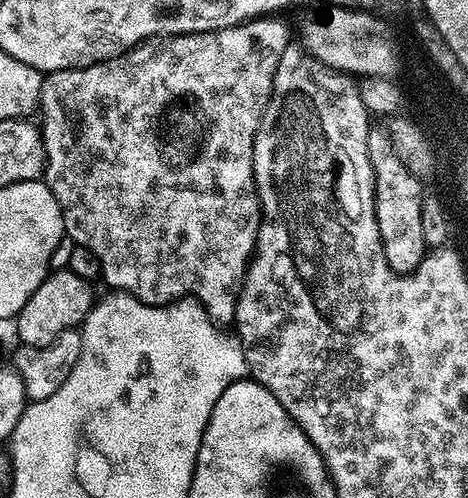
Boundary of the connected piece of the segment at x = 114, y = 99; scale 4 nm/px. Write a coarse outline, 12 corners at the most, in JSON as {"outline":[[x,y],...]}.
{"outline":[[276,19],[44,77],[112,291],[236,315]]}

